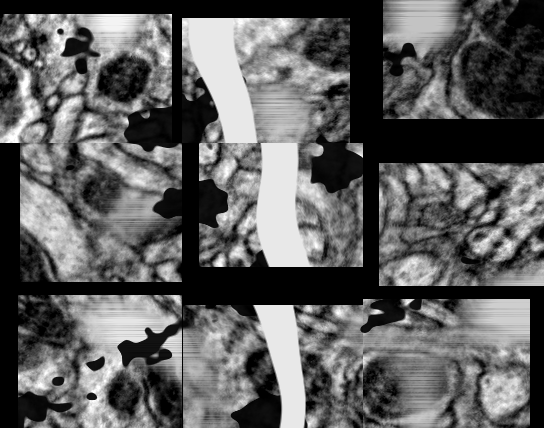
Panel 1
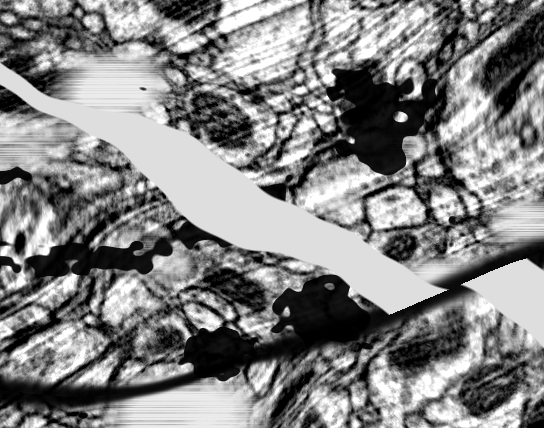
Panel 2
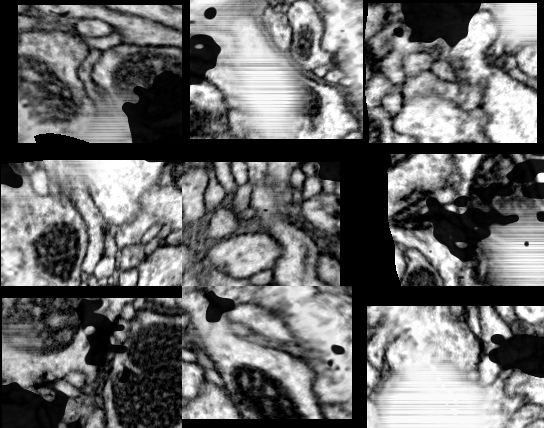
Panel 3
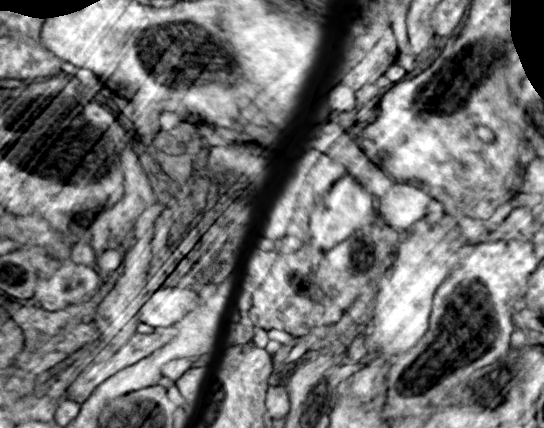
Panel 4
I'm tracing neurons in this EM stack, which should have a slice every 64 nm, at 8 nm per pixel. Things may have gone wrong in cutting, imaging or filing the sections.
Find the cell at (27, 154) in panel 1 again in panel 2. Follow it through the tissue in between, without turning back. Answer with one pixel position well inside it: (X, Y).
(444, 205)

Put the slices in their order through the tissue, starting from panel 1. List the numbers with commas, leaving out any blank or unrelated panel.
1, 3, 4, 2

